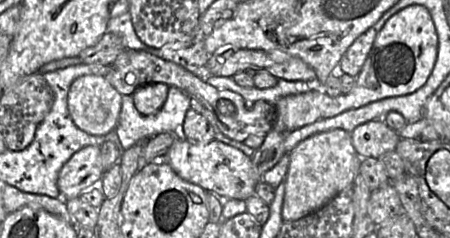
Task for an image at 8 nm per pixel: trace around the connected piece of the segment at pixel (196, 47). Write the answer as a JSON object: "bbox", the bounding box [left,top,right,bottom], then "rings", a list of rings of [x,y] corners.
{"bbox":[148,40,212,82],"rings":[[[204,40],[194,41],[191,46],[177,50],[167,47],[148,48],[148,53],[182,66],[204,82],[211,77],[206,63],[212,54],[206,51]]]}

